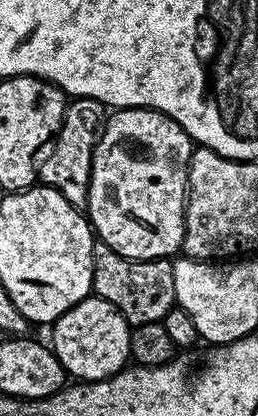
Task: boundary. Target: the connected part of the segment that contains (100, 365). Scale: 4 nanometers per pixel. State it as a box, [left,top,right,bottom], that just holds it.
[49,295,132,383]

